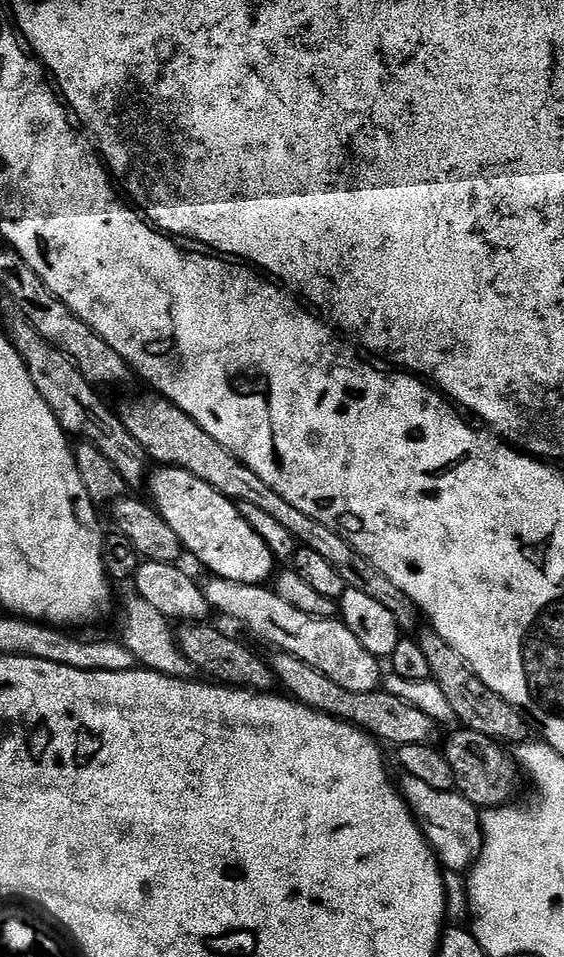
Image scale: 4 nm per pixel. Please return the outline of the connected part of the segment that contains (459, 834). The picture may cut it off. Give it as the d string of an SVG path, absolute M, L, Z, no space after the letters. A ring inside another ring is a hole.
M404 776L401 781L398 784L398 791L412 819L420 828L421 835L428 841L428 847L439 860L441 869L449 873L450 871L467 873L476 863L476 857L479 856L483 844L481 809L474 807L466 797L455 790L451 792L434 790L431 786L426 786L426 782L413 776Z

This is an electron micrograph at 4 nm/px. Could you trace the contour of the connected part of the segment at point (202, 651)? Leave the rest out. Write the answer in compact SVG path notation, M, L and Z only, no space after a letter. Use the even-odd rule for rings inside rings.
M204 622L185 623L177 627L174 632L176 645L180 648L184 659L193 669L197 668L204 675L201 677L221 686L245 688L248 692L271 693L277 687L276 676L267 659L255 656L246 645L239 644L234 637L207 626L208 624Z

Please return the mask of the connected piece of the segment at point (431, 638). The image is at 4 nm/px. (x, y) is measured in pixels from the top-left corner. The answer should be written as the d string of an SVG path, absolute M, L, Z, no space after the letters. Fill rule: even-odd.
M423 627L416 636L419 648L430 665L430 678L442 691L445 707L462 722L464 728L484 734L492 740L504 744L512 742L514 746L529 739L529 723L516 708L510 706L504 699L498 698L472 672L462 657L448 646L444 639L431 627Z

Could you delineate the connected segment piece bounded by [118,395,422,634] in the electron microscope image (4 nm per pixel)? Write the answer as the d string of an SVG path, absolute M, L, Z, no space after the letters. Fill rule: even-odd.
M140 396L137 400L128 400L118 408L120 420L126 426L126 430L130 430L130 438L134 438L138 446L142 446L149 461L166 468L181 468L192 474L194 478L200 478L214 490L218 490L218 494L222 494L228 500L239 502L241 505L249 504L262 510L262 514L267 514L269 518L278 521L303 547L318 550L318 554L322 554L322 558L326 558L326 562L330 562L330 566L334 566L334 570L342 574L345 588L359 590L369 598L376 599L381 606L386 606L386 610L394 614L401 633L412 634L421 627L420 609L410 597L402 594L402 590L398 590L398 586L394 586L394 582L390 582L390 578L386 578L386 574L378 571L365 556L358 554L358 550L349 546L342 537L334 534L334 530L322 526L322 522L314 522L314 518L302 514L302 510L294 510L294 506L290 506L286 498L274 494L274 490L270 490L270 486L266 486L266 482L262 482L262 478L258 478L254 470L250 470L239 458L231 456L222 445L214 442L214 438L210 438L210 434L206 434L206 430L202 430L202 426L195 424L181 408L166 399L152 396Z

